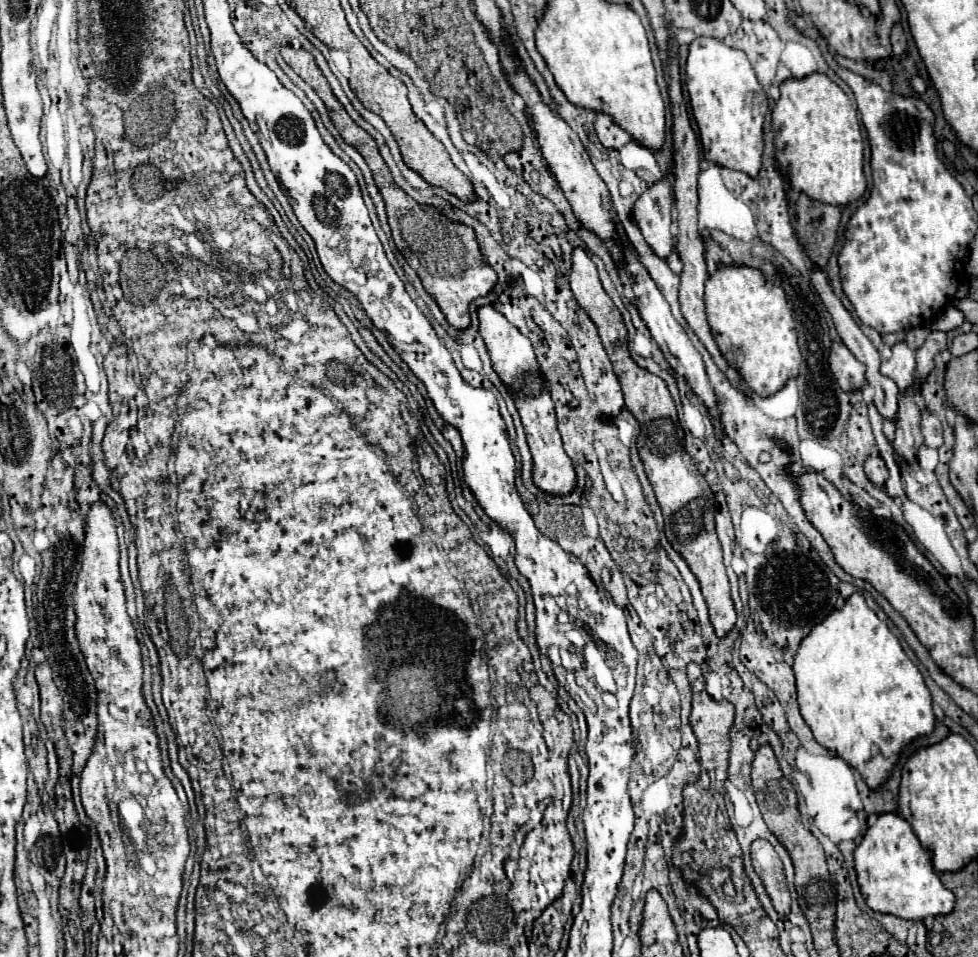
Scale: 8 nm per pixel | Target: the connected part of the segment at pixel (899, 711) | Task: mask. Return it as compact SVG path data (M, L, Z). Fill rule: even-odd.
M852 594L842 610L828 614L824 622L814 626L814 630L802 640L794 658L794 674L800 714L810 726L814 740L858 770L870 790L878 790L888 782L900 754L914 736L930 736L936 726L932 696L918 666L906 656L886 622L866 606L862 594Z

